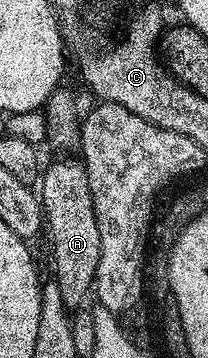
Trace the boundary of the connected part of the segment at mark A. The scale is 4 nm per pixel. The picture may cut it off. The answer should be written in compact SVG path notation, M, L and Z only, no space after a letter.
M60 156L49 167L47 165L41 175L38 197L52 238L54 281L58 284L64 306L69 310L79 309L93 289L101 256L101 236L97 216L94 215L89 176L83 161L74 156Z

